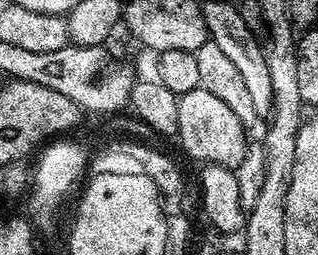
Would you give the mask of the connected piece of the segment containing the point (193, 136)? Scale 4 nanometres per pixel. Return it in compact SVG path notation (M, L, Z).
M192 86L189 94L179 97L177 106L179 134L177 143L200 165L219 164L232 170L238 169L243 156L249 151L247 135L243 133L241 122L233 115L233 110L221 102L221 98L209 94L209 90Z

